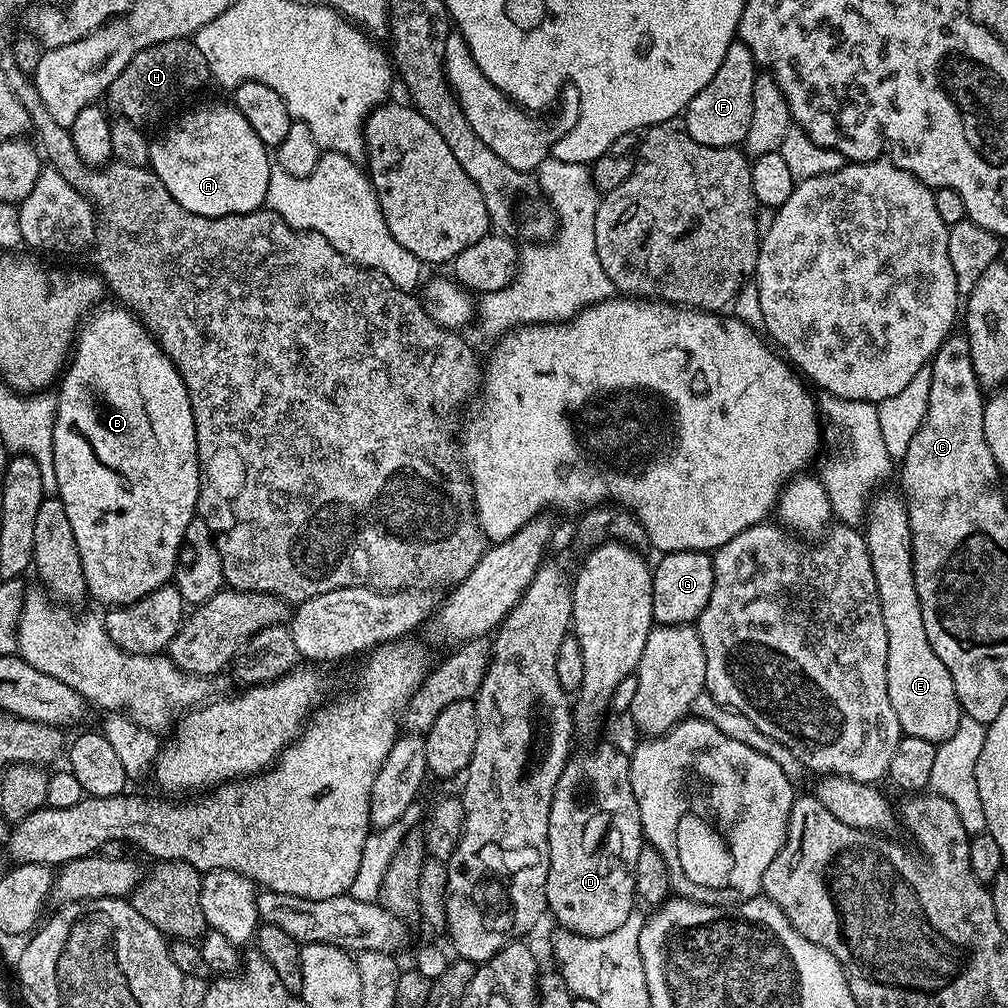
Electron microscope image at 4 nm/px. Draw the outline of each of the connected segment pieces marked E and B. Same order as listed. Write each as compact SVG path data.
M882 491L869 499L862 531L870 554L870 566L874 566L874 582L878 582L882 622L886 622L886 678L890 706L894 706L894 714L898 714L898 726L903 735L926 738L926 742L939 746L958 730L962 715L958 694L954 694L950 670L946 670L942 658L934 654L926 638L926 626L922 623L922 606L914 586L908 505L899 491Z
M100 306L95 309L85 319L84 323L80 325L78 329L78 335L74 341L74 351L71 353L70 359L63 369L62 375L58 380L58 389L55 393L56 397L56 421L54 422L54 474L56 475L56 492L62 502L62 505L66 508L66 515L70 518L71 529L74 530L74 542L78 542L78 554L80 555L80 561L82 562L82 574L84 575L84 581L88 587L87 595L93 596L100 604L108 604L104 606L123 606L125 604L133 604L138 602L142 598L146 598L154 590L165 587L173 579L174 573L178 567L178 561L182 556L182 545L184 542L184 531L187 530L188 524L190 524L193 517L197 515L196 503L200 497L200 463L198 462L198 450L196 449L196 431L194 430L194 414L192 413L192 407L190 406L190 398L188 397L188 391L186 386L182 382L182 378L178 374L178 370L174 366L174 362L163 352L156 343L148 329L145 328L142 321L135 316L133 312L129 312L127 308L123 306L115 306L116 308L104 308Z

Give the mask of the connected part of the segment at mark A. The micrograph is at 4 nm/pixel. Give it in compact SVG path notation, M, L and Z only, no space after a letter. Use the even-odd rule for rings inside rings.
M235 103L204 104L193 112L184 112L173 128L168 128L157 140L149 143L152 172L170 190L170 194L186 210L199 216L237 216L254 212L265 207L266 186L270 186L270 170L273 161L269 149L264 147L262 138L254 134L250 122L242 118Z

